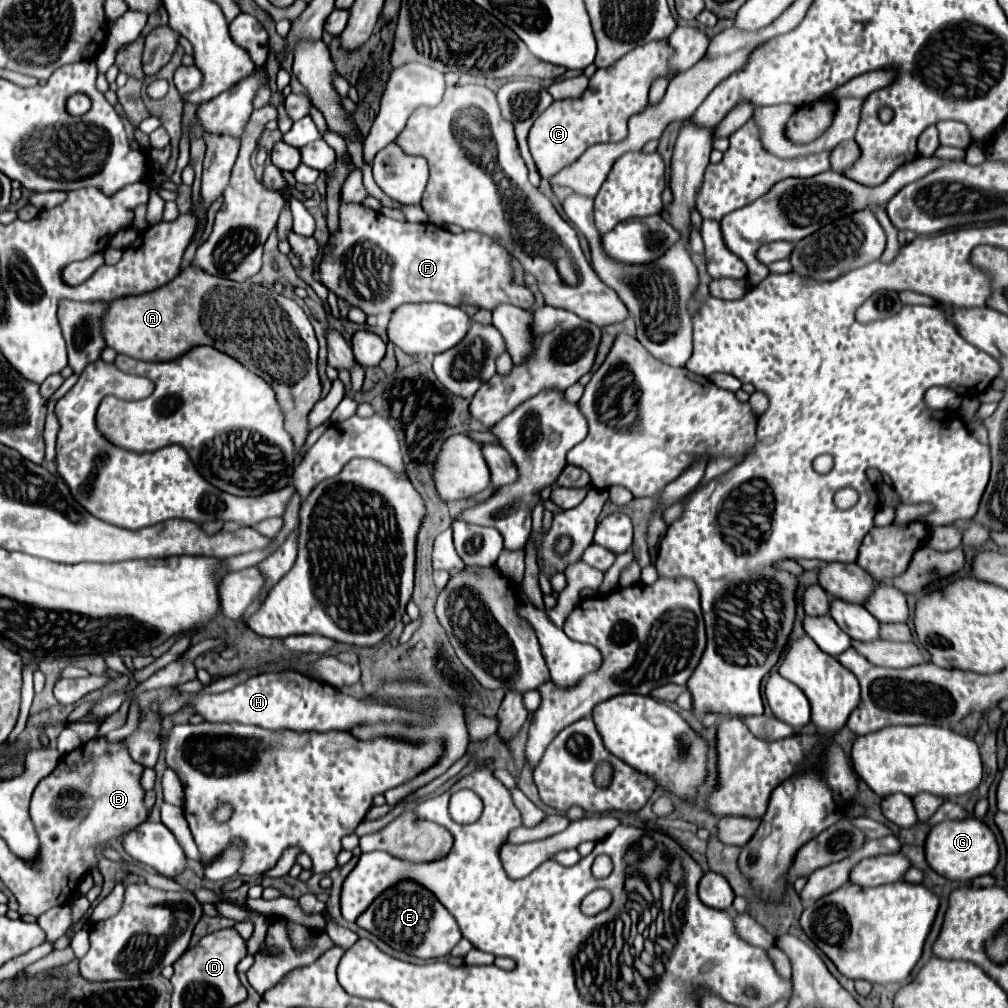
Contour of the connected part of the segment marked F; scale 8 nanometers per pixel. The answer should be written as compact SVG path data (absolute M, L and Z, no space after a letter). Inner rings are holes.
M340 200L340 208L338 208L338 230L332 234L330 242L328 242L328 248L318 264L318 272L320 272L320 282L330 290L334 292L338 298L344 298L350 306L356 306L360 308L364 314L380 314L380 312L392 312L394 308L406 304L406 302L444 302L444 304L450 304L450 306L462 306L462 304L472 304L476 308L482 308L482 310L488 310L492 312L494 308L498 308L500 304L512 304L512 306L518 306L522 310L530 310L534 306L534 294L524 286L524 284L518 284L514 282L514 270L512 270L512 254L502 246L498 244L492 236L486 236L482 232L460 232L460 234L452 234L436 224L412 224L412 222L398 222L398 220L392 220L392 218L386 218L382 212L374 212L362 204L354 204L354 202L346 202ZM358 264L368 264L364 266L364 272L362 268L358 268L358 274L366 274L368 280L362 284L362 280L358 282L358 276L356 276L356 266Z

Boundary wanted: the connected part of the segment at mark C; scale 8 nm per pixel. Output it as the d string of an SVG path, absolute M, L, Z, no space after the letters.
M654 40L624 54L616 64L596 70L586 92L576 100L556 100L534 122L528 144L536 168L542 178L552 178L562 168L582 156L582 152L598 142L620 142L628 136L626 122L630 116L644 112L648 104L648 90L660 76L670 78L672 46L668 40Z

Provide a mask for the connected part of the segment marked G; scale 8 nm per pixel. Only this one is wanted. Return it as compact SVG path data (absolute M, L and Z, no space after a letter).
M974 816L962 820L944 820L932 826L924 844L924 852L926 852L926 862L934 872L958 882L970 882L978 876L990 874L1000 858L994 834L984 822L980 822Z

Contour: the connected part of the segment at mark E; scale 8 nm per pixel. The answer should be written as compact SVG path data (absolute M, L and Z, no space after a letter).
M402 882L378 896L370 908L358 916L356 924L384 940L390 948L402 950L422 960L442 958L460 942L462 934L452 914L424 888L414 882Z

